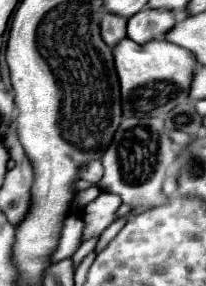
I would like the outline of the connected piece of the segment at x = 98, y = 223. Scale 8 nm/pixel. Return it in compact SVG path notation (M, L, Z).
M101 192L93 202L89 202L81 212L81 218L85 222L83 242L101 236L101 232L117 220L119 206L121 206L121 198L111 192Z

